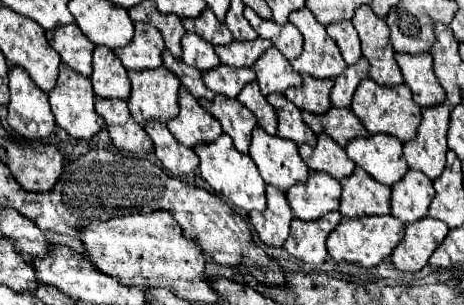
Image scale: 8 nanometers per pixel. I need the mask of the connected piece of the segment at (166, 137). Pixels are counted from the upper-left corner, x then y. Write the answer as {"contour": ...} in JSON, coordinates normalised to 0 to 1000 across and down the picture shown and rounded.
{"contour":[[[313,403],[313,430],[334,475],[338,521],[373,574],[412,567],[429,541],[425,502],[407,495],[407,482],[390,482],[390,469],[373,456],[373,436],[360,423],[356,403]]]}

